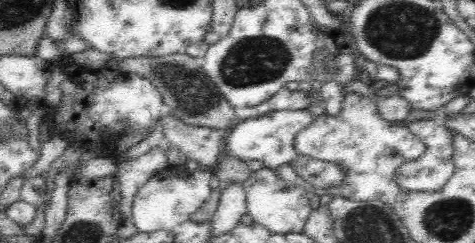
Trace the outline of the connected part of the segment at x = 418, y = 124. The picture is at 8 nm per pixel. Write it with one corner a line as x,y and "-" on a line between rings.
407,118
399,121
411,134
425,143
426,150
419,158
403,161
394,172
394,181
398,192
441,192
454,173
451,160
452,146
451,135
447,126
439,119
420,119
409,121

